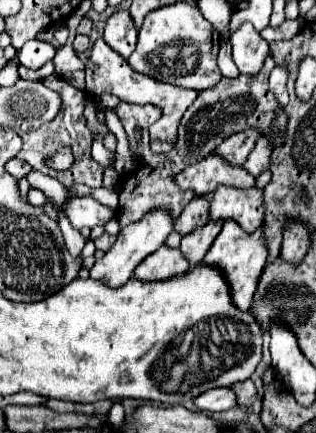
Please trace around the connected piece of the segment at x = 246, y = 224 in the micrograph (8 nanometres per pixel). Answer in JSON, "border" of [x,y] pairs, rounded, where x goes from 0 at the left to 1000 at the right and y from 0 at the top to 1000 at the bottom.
{"border":[[[699,427],[668,450],[668,506],[744,506],[775,533],[807,533],[832,520],[832,436],[756,436]]]}

